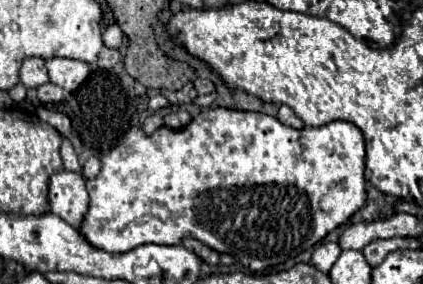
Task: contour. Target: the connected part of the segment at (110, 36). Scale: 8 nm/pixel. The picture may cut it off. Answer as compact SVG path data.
M117 24L108 26L102 33L102 40L105 43L105 47L111 47L111 49L119 49L123 45L123 33Z

